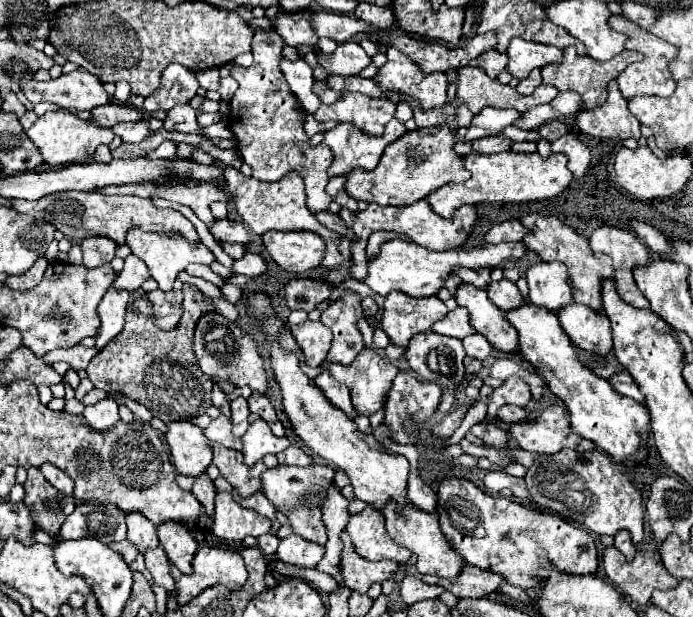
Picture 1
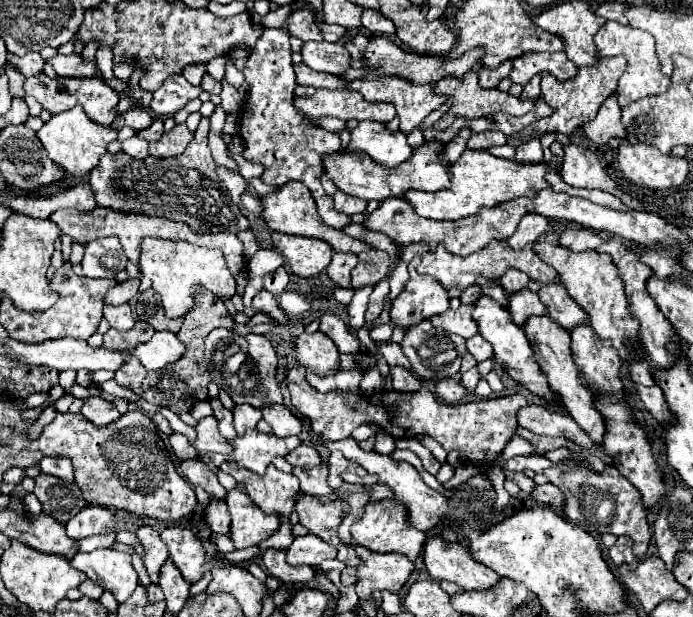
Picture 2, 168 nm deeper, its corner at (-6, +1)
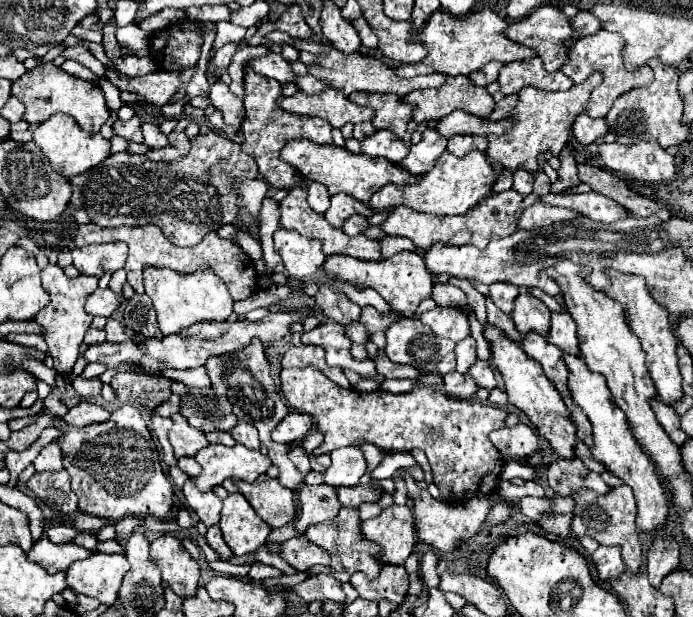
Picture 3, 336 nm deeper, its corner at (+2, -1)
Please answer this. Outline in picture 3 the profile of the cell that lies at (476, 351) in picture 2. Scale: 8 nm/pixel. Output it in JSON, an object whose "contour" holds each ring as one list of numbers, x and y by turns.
{"contour":[[468,336,466,340,456,344,454,352,456,352,456,370,462,374,468,372,468,368,476,362,476,340]]}

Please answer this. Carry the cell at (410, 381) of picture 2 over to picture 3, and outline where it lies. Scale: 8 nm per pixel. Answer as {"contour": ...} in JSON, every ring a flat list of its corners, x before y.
{"contour":[[386,236,380,240,380,244,382,244,382,258,390,258,390,256,404,252,404,250,416,250,412,240,400,238,400,236]]}

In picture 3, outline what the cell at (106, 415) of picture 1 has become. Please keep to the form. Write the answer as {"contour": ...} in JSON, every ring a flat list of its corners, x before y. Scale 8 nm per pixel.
{"contour":[[82,402,80,406,72,408,62,420,66,424,72,424,76,428,88,426,88,424,98,424,98,422,106,422,110,418,110,412,104,410,102,406,96,406,92,402]]}

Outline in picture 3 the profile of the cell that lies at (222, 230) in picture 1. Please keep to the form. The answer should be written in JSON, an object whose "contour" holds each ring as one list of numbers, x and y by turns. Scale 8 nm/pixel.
{"contour":[[210,130,206,134,198,134,190,140,190,152,172,162,152,162,146,154,110,154,104,162,96,168,74,176,72,184,76,184,82,192,82,208,90,216,90,220,102,228,116,228,116,226,144,226,144,224,158,224,164,236,176,246,194,246,206,234,214,232,218,226,236,222,238,216,238,190,234,188,236,180,254,178,258,176,258,166,252,156,248,156,240,144,218,136,218,132]]}

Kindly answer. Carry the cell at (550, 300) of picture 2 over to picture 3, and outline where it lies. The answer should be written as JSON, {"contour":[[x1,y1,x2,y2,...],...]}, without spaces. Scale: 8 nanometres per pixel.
{"contour":[[554,312,552,314,552,326,548,334,550,344,558,346,564,354,580,356,578,340,576,340,576,322,568,316,568,312]]}

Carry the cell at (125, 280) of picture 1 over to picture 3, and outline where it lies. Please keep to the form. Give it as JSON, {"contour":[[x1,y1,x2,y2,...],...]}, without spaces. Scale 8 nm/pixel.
{"contour":[[106,288,106,290,96,290,96,292,90,294,88,300,86,300,86,312,92,314,92,316,110,318,110,314,118,308,120,300,122,300,122,298,116,296,110,288]]}

